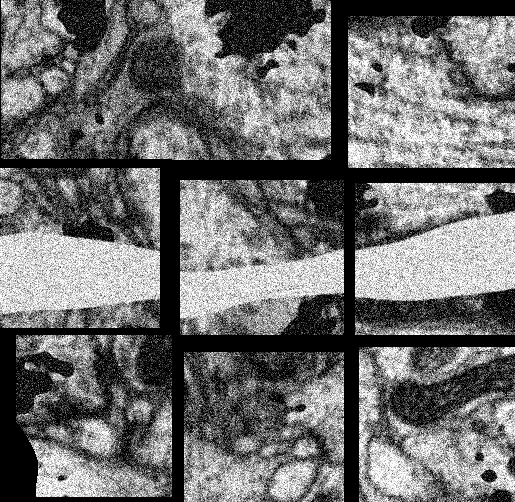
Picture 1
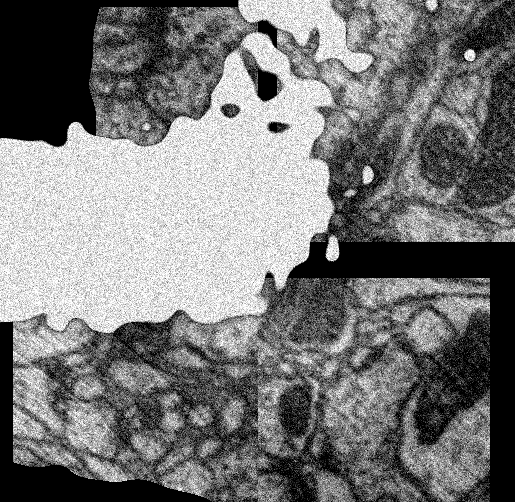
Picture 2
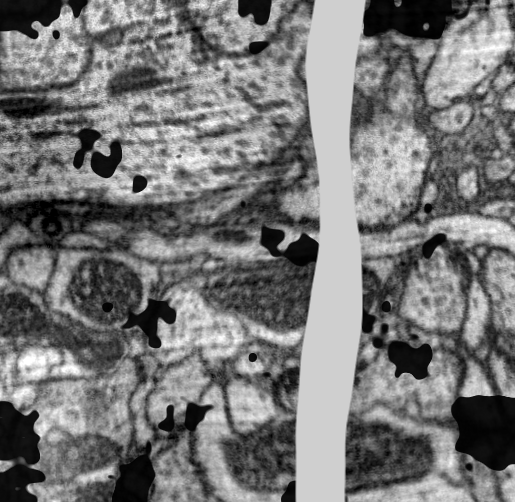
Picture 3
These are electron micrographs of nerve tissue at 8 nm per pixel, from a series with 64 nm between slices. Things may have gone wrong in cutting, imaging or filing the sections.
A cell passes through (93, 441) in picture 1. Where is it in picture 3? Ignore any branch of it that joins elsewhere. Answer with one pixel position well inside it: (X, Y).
(366, 485)

